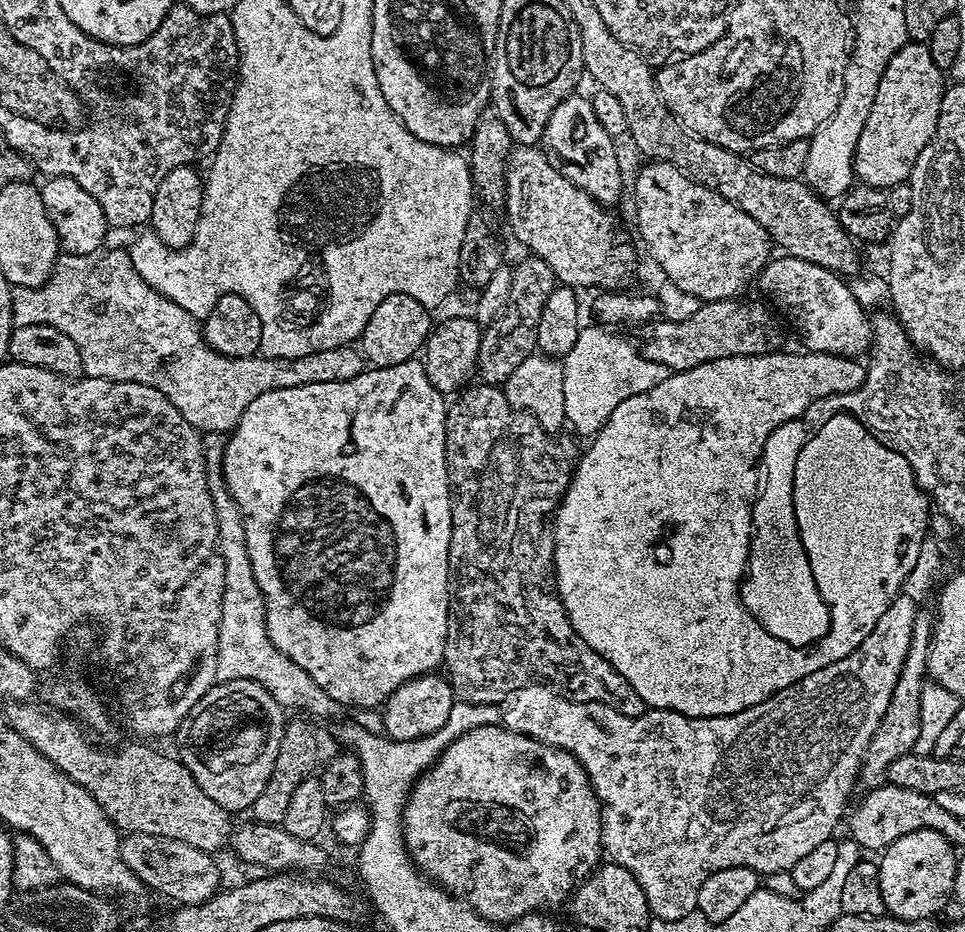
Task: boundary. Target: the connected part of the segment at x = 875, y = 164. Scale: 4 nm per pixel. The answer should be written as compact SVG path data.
M927 43L904 44L898 50L898 54L890 58L878 82L878 94L874 94L874 106L870 106L870 114L866 114L866 126L862 126L862 134L858 138L854 176L861 185L889 190L896 184L905 183L911 177L912 167L916 165L918 154L922 154L922 150L932 141L932 135L938 126L938 114L946 87L944 76L945 73L938 66L934 66L934 58L930 58Z

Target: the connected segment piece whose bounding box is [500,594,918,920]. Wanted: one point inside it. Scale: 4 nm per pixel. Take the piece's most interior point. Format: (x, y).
(682, 797)

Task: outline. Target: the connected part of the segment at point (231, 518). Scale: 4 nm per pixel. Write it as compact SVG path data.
M231 498L223 499L216 500L216 517L220 523L220 553L226 566L222 616L219 619L217 681L256 681L270 692L282 708L302 708L321 720L343 715L344 706L330 698L306 670L298 667L288 655L282 654L270 642L265 626L264 595L257 586L253 567L250 566L240 511Z

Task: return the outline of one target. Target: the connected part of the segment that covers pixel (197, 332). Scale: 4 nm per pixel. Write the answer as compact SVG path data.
M101 250L94 256L61 255L50 278L37 288L16 288L12 293L12 322L15 326L45 324L74 338L74 346L84 359L84 376L107 380L138 382L154 386L201 433L231 433L242 418L246 406L270 390L286 390L310 382L346 382L365 371L366 360L355 347L341 346L315 352L301 360L270 360L263 354L228 357L216 352L204 340L198 320L182 306L160 295L134 270L129 253Z

